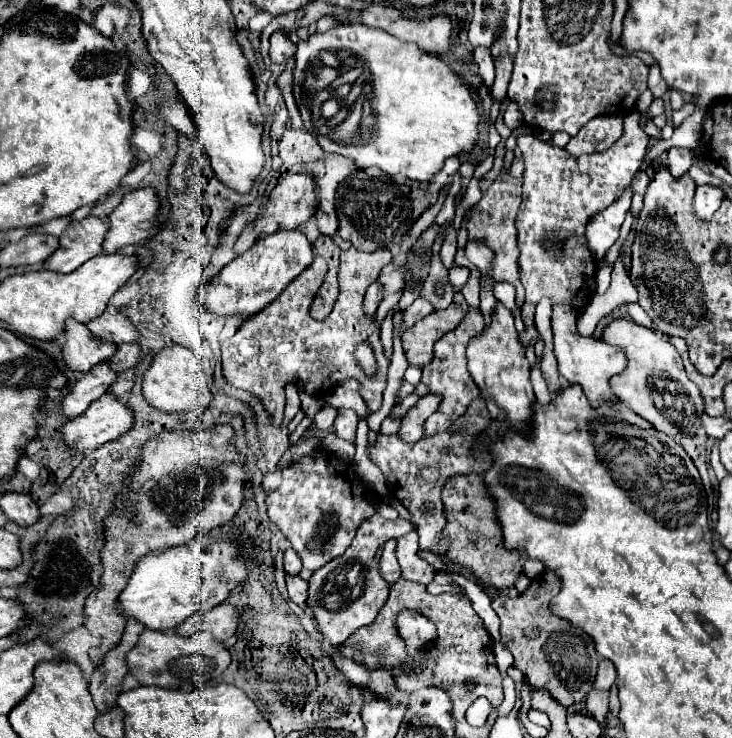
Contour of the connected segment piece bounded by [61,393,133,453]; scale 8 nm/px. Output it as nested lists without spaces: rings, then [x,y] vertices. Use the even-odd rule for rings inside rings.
[[[105,393],[99,401],[91,403],[83,415],[67,421],[61,433],[71,451],[85,453],[123,435],[131,425],[133,413],[113,395]]]

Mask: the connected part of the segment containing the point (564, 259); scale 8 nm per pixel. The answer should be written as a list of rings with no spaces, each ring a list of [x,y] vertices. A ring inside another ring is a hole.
[[[629,113],[625,117],[625,129],[619,141],[615,141],[607,151],[573,157],[565,149],[551,143],[539,141],[531,133],[517,135],[517,147],[523,153],[525,169],[523,173],[523,203],[517,217],[519,233],[519,267],[521,283],[525,287],[523,321],[527,333],[521,333],[521,343],[535,343],[537,331],[533,327],[535,305],[541,297],[549,297],[553,303],[567,303],[579,299],[581,309],[595,291],[595,263],[587,249],[585,225],[601,209],[609,207],[623,189],[631,183],[635,171],[641,167],[645,157],[649,135],[639,127],[639,113]]]

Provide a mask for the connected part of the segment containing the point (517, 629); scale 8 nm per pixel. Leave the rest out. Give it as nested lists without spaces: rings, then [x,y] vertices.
[[[551,571],[539,573],[527,591],[517,599],[509,599],[505,593],[493,595],[495,613],[501,619],[501,639],[515,657],[513,667],[523,671],[531,685],[545,687],[563,707],[579,703],[591,691],[599,655],[593,639],[579,627],[571,627],[567,621],[551,615],[549,601],[559,593],[559,579]]]

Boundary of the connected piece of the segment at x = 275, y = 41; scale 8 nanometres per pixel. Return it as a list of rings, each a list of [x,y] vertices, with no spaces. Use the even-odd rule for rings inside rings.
[[[281,29],[275,31],[269,41],[271,41],[271,47],[269,47],[271,61],[285,67],[289,63],[289,59],[295,55],[295,49],[297,49],[295,43],[291,43],[289,37],[287,37],[287,33],[281,31]]]

